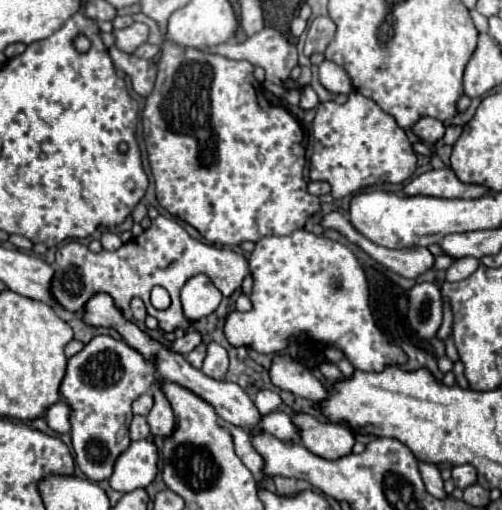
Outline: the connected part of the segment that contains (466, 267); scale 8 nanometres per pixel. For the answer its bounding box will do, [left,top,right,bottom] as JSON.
[445,257,480,282]

